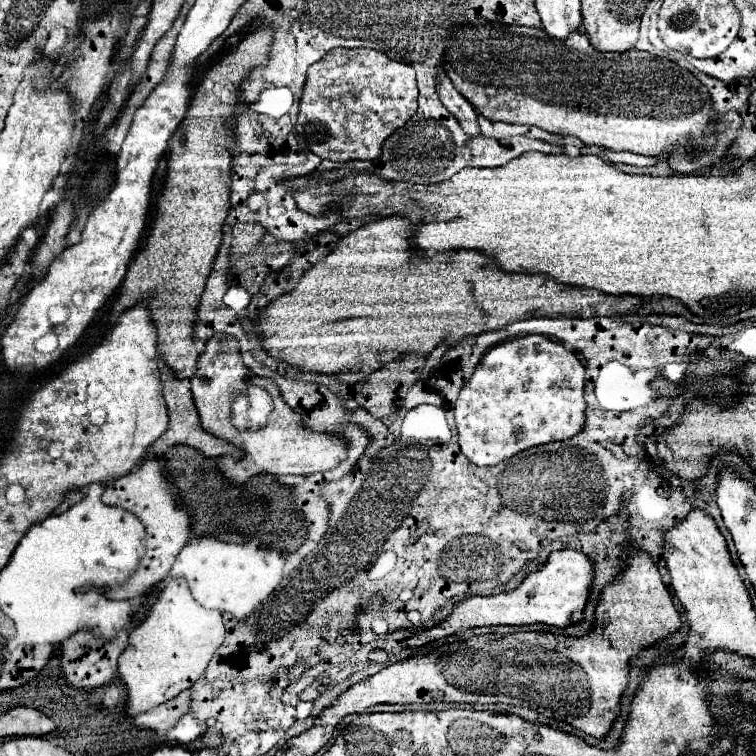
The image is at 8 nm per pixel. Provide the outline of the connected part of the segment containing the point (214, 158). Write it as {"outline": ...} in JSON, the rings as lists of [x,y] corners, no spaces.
{"outline":[[[269,24],[257,28],[231,54],[227,54],[221,62],[217,62],[197,86],[191,106],[185,114],[185,120],[177,126],[175,134],[169,140],[167,180],[163,194],[157,202],[157,216],[151,234],[146,240],[145,248],[141,248],[130,263],[125,280],[119,288],[119,298],[111,310],[111,322],[113,322],[125,308],[137,304],[145,296],[149,300],[149,308],[159,330],[157,354],[161,354],[167,366],[173,368],[173,372],[183,378],[191,378],[195,374],[195,364],[199,360],[199,352],[195,350],[195,340],[193,340],[193,320],[197,318],[197,304],[201,292],[205,290],[209,272],[213,270],[213,262],[217,258],[223,240],[223,224],[229,216],[231,162],[233,162],[233,152],[239,146],[239,138],[235,134],[235,124],[237,124],[235,116],[237,112],[249,108],[249,104],[243,102],[241,98],[241,82],[257,66],[265,66],[265,62],[269,62],[271,44],[273,44],[273,26]]]}

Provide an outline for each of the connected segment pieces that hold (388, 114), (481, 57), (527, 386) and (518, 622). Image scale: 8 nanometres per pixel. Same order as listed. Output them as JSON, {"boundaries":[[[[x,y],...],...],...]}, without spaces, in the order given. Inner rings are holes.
{"boundaries":[[[[333,48],[323,60],[313,64],[307,72],[307,82],[299,106],[297,132],[307,142],[309,150],[319,158],[333,162],[349,160],[375,160],[381,152],[383,140],[401,128],[417,110],[417,80],[409,64],[395,62],[383,52],[369,48]]],[[[475,20],[455,30],[455,44],[449,44],[447,52],[463,52],[463,56],[447,54],[447,76],[485,118],[509,124],[539,126],[561,136],[573,134],[587,146],[597,144],[609,150],[629,150],[645,156],[657,156],[665,148],[679,144],[681,148],[677,154],[671,154],[669,166],[681,174],[727,160],[727,148],[735,140],[735,132],[741,126],[741,116],[737,112],[729,112],[719,122],[709,122],[709,92],[687,68],[681,68],[669,58],[657,58],[639,50],[601,54],[591,46],[589,38],[581,30],[573,32],[567,40],[557,40],[549,38],[539,28]],[[693,146],[701,146],[705,152],[695,158],[685,156],[685,152]]],[[[529,334],[491,348],[455,402],[461,452],[477,466],[493,466],[531,446],[567,440],[585,424],[585,370],[561,342]]],[[[555,550],[535,572],[529,572],[515,590],[501,592],[495,596],[471,596],[455,604],[447,620],[439,622],[429,630],[419,632],[417,636],[409,636],[403,644],[411,648],[423,646],[441,636],[451,636],[461,628],[473,628],[473,626],[495,626],[495,624],[523,626],[523,624],[541,622],[541,624],[565,628],[569,624],[577,624],[583,618],[583,608],[589,596],[591,580],[593,580],[593,566],[583,552]]]]}

